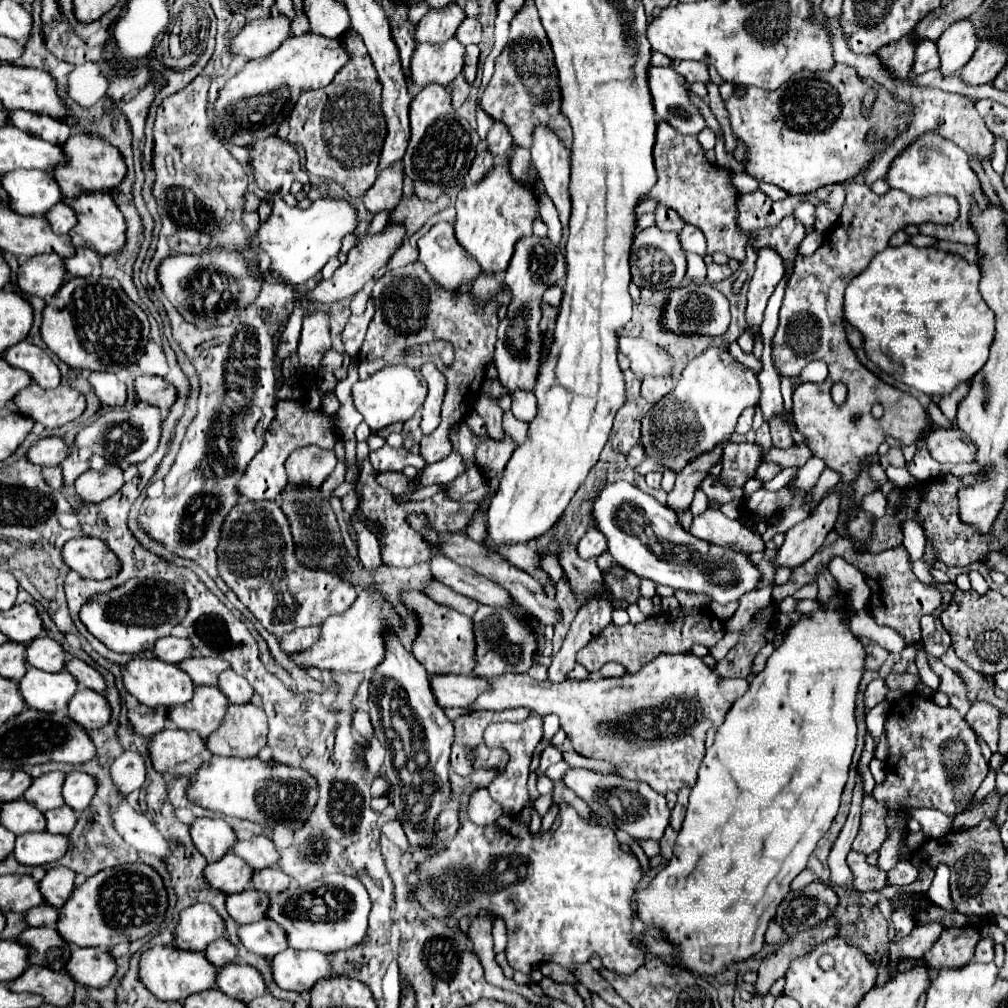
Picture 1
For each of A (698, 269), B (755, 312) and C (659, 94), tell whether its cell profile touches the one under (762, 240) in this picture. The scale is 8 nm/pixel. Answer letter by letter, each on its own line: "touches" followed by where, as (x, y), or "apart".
A: apart
B: touches (779, 255)
C: apart

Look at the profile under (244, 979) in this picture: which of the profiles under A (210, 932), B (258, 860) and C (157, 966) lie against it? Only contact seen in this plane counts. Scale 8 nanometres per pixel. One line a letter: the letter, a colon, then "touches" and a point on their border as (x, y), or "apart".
A: apart
B: apart
C: touches (215, 978)

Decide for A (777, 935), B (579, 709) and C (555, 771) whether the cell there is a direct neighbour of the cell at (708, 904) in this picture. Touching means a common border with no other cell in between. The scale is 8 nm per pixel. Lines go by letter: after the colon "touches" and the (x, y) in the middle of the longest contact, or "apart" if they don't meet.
A: touches (766, 929)
B: touches (732, 705)
C: apart

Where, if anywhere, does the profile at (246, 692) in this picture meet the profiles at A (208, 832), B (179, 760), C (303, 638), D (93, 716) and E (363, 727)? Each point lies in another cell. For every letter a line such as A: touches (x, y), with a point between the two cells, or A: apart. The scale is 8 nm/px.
A: apart
B: apart
C: apart
D: apart
E: apart

